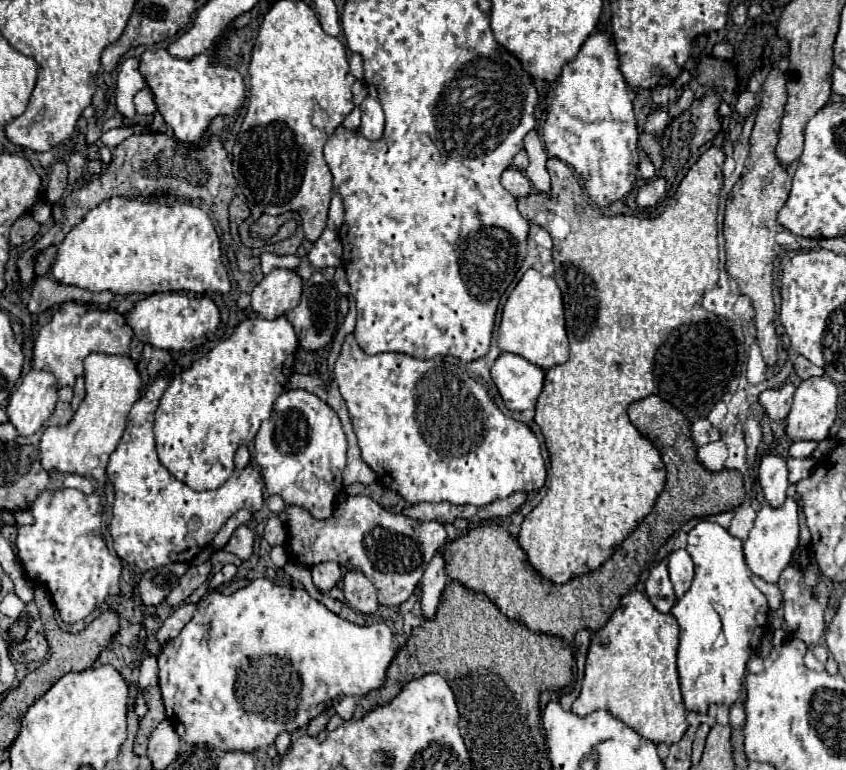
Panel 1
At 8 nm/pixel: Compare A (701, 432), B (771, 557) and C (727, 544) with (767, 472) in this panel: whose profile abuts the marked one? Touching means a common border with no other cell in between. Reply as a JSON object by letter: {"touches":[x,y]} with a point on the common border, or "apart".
{"A":"apart","B":{"touches":[773,507]},"C":"apart"}

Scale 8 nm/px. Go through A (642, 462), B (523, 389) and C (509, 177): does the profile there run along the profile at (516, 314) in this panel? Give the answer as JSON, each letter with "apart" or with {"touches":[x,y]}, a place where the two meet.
{"A":{"touches":[565,324]},"B":{"touches":[524,358]},"C":"apart"}

